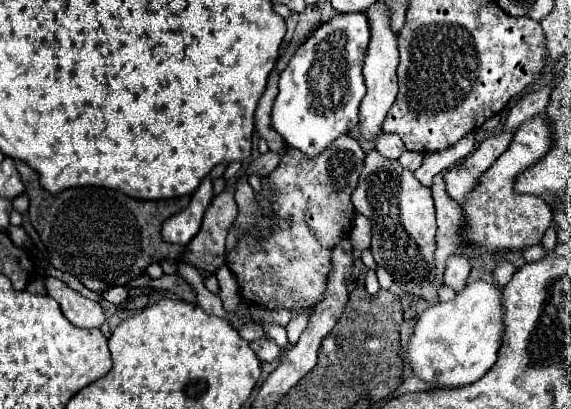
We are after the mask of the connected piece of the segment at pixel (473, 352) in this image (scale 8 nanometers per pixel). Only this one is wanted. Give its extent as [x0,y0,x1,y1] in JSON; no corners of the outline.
[407,281,505,387]

